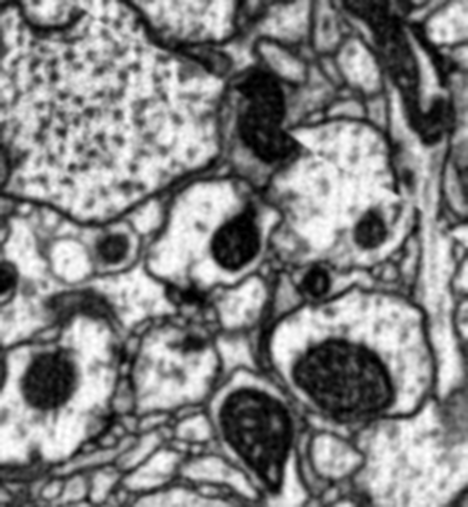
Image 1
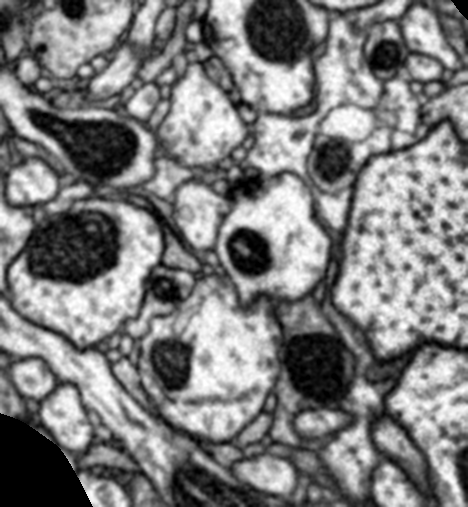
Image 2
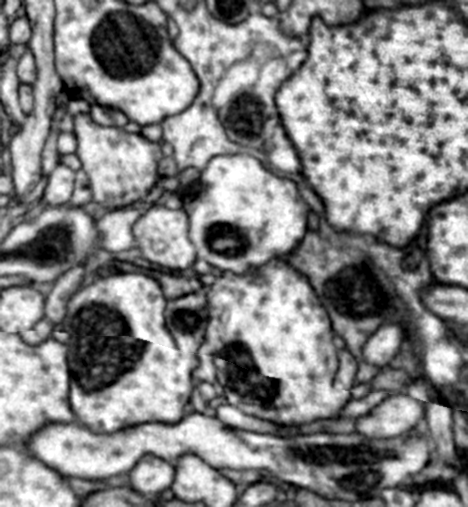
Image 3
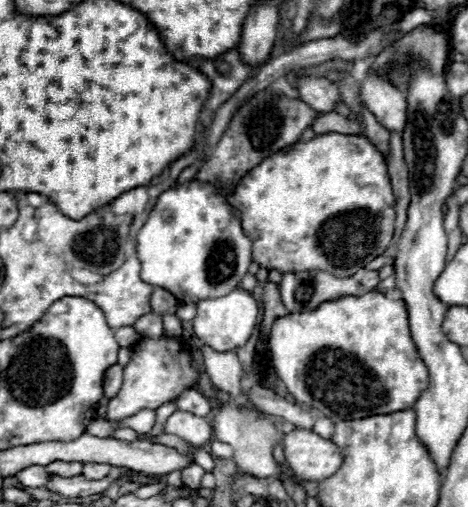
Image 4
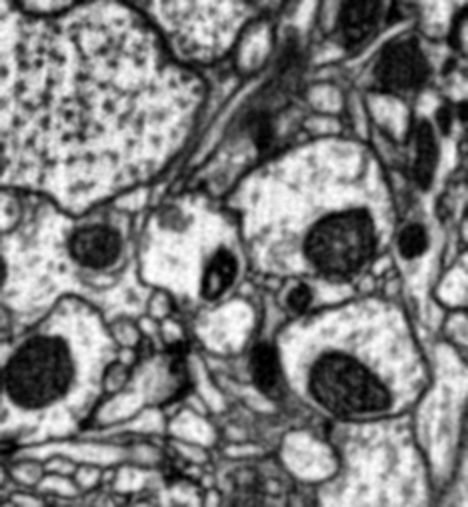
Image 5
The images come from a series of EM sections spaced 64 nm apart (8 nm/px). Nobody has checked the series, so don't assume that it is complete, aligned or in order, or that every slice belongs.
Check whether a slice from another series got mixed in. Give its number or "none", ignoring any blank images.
none

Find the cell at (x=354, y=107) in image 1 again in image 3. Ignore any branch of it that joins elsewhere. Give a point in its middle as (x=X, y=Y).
(x=347, y=367)

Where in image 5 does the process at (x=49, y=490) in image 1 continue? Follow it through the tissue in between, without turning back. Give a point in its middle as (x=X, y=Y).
(x=28, y=474)

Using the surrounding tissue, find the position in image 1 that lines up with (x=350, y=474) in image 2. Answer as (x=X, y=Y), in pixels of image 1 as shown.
(x=308, y=13)

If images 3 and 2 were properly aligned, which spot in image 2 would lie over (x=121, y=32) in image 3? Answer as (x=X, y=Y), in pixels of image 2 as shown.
(x=281, y=15)

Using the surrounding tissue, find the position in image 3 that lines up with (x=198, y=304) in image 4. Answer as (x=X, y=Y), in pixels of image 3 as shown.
(x=178, y=210)

